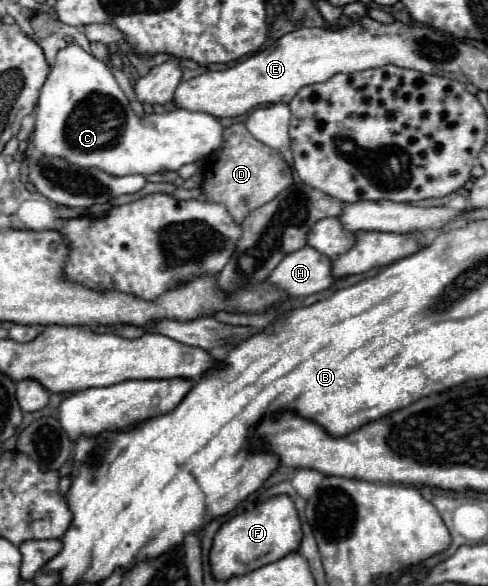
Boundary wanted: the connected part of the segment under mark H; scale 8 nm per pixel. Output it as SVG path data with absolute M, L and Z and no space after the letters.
M303 247L297 253L285 255L285 259L269 275L269 283L275 289L281 289L287 297L307 297L325 291L335 283L329 271L329 257L317 253L313 247Z

